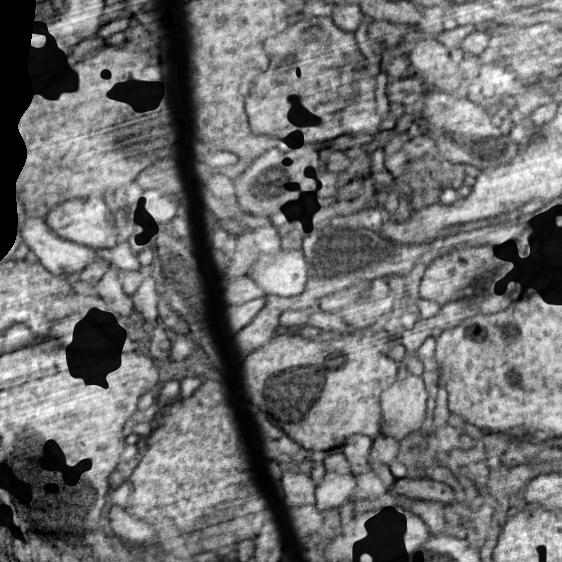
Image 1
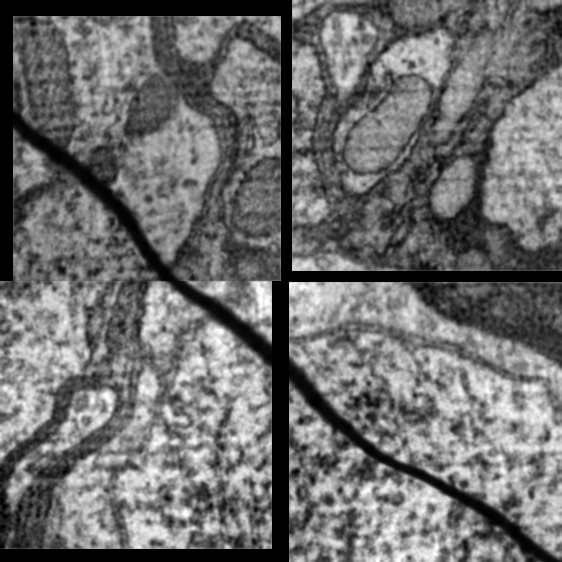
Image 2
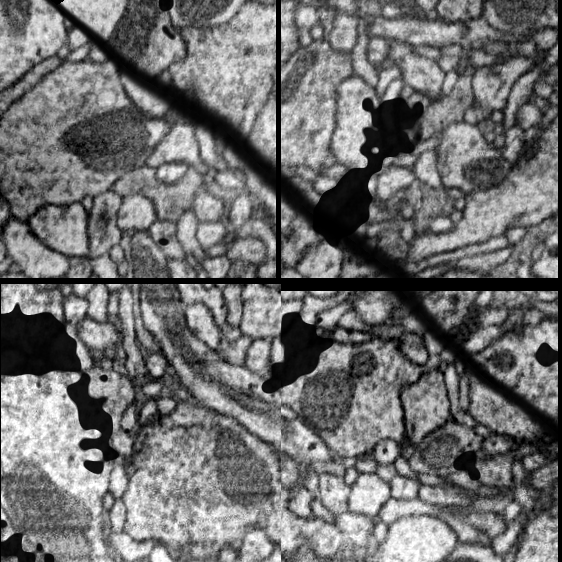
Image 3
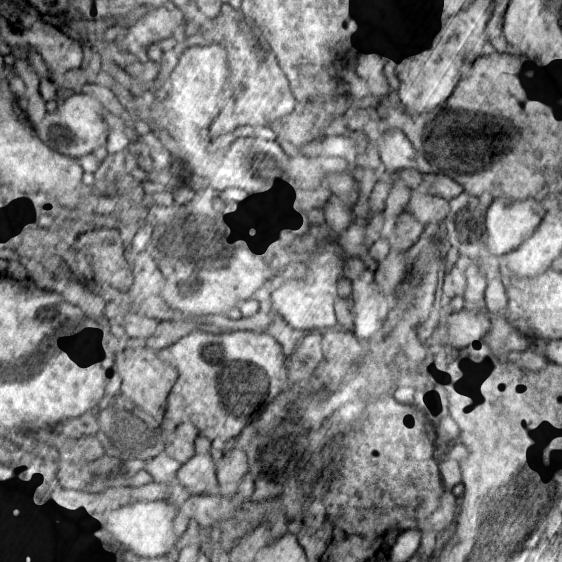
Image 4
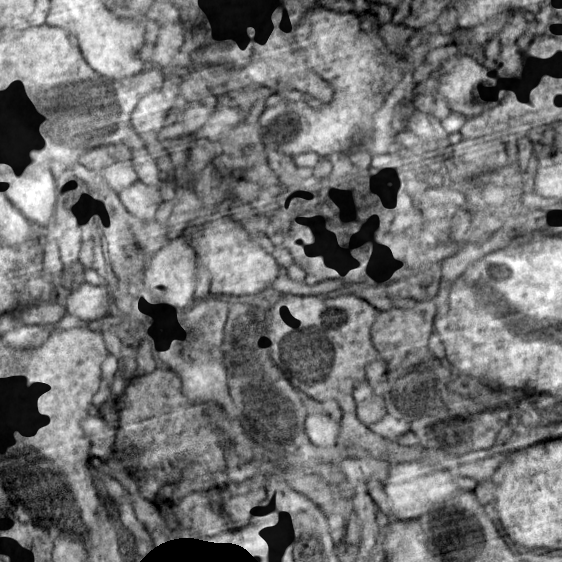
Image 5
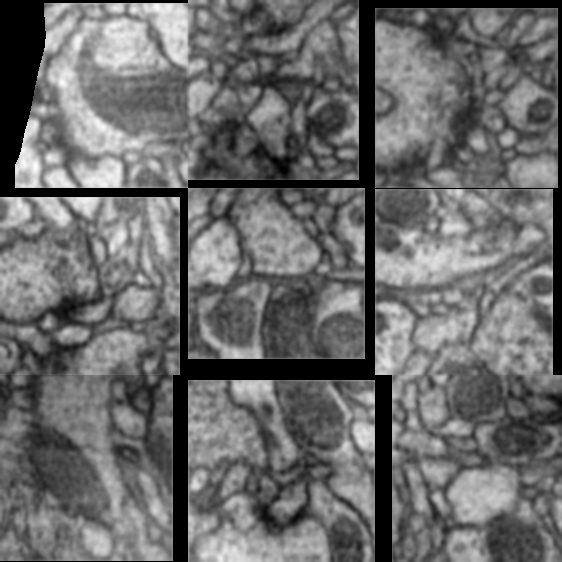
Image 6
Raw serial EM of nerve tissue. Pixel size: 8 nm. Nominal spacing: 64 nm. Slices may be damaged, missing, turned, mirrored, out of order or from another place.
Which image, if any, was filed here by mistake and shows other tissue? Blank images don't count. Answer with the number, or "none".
2

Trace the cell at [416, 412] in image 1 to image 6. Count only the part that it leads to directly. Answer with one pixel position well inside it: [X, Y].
[432, 332]

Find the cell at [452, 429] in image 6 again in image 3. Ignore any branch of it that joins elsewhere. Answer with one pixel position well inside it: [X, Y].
[401, 489]

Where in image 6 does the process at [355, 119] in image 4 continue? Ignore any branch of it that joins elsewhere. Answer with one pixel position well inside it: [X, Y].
[248, 72]

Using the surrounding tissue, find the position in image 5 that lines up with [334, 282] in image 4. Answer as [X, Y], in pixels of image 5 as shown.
[212, 250]

